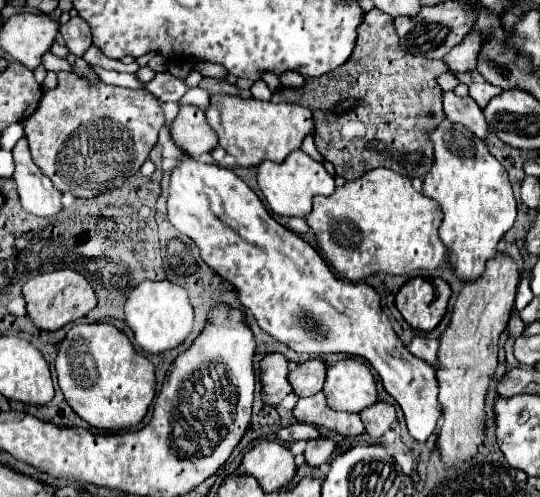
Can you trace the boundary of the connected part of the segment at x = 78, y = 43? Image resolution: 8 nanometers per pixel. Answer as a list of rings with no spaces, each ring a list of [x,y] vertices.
[[[73,16],[67,24],[61,26],[61,36],[67,44],[67,48],[75,54],[75,56],[81,56],[89,46],[91,46],[91,32],[89,32],[89,26],[83,18],[79,16]]]

